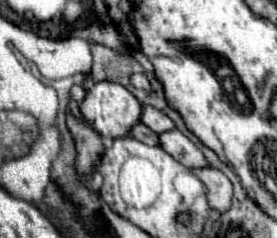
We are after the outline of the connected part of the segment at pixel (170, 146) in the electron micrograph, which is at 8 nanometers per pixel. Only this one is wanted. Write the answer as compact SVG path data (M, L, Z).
M170 130L170 132L160 134L160 146L170 156L174 156L182 166L186 166L190 170L194 170L194 168L206 168L208 166L206 156L180 130Z

